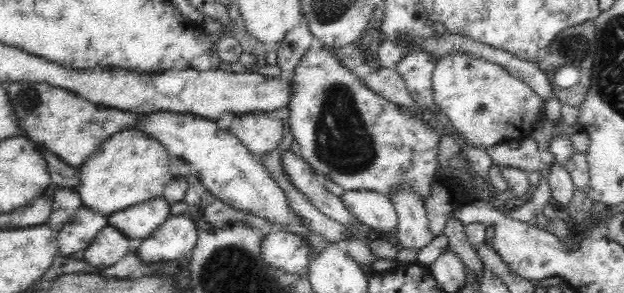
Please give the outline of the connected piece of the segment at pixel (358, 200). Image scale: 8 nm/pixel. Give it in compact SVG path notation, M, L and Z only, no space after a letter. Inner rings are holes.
M344 190L339 197L352 217L367 229L395 230L397 212L387 195L370 190Z

